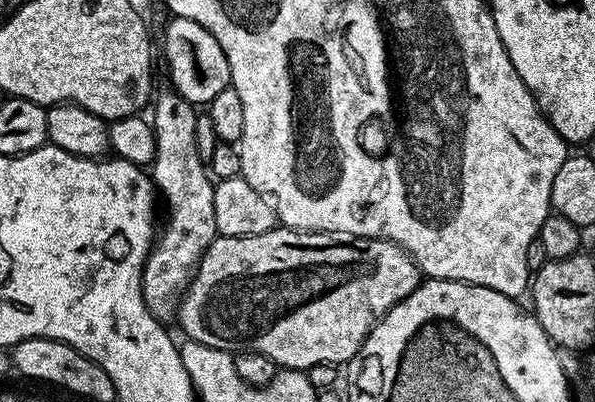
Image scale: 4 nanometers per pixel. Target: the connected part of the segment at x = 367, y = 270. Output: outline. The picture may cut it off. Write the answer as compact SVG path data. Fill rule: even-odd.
M276 226L265 234L256 236L221 236L216 235L215 240L207 248L207 252L199 260L195 267L195 275L191 277L191 285L183 293L179 301L177 324L183 327L184 337L187 340L196 340L199 344L220 348L232 354L240 350L254 349L265 354L283 370L306 370L318 364L333 364L343 366L343 363L354 361L359 355L359 350L368 334L375 329L375 324L397 302L401 302L406 296L421 283L421 273L415 264L415 259L401 246L397 246L388 240L378 240L368 236L350 236L340 232L299 232L295 228Z

